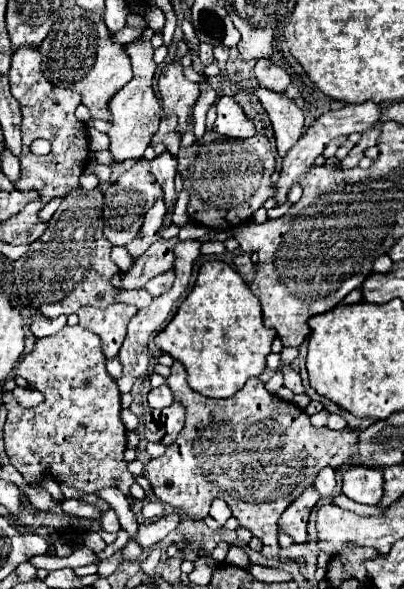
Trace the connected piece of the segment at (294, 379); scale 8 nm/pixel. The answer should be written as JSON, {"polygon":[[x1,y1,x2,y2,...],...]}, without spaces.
{"polygon":[[282,366,282,376,284,376,284,386,290,388,294,394,302,394,302,382,300,382,300,374,296,370,292,370,290,366]]}

